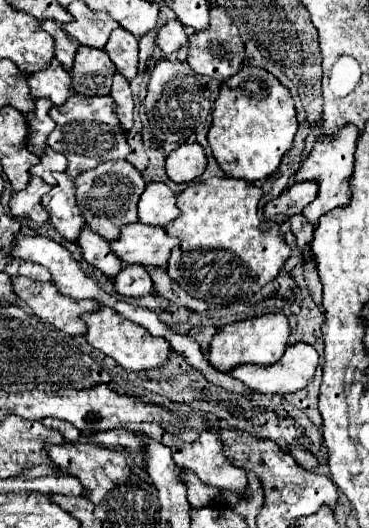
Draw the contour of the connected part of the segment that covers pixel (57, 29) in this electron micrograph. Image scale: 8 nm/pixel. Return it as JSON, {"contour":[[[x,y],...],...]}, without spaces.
{"contour":[[[43,21],[43,29],[47,33],[51,33],[51,37],[55,39],[55,59],[63,65],[65,71],[71,71],[73,69],[73,59],[75,59],[77,47],[79,47],[77,39],[67,35],[57,21]]]}

